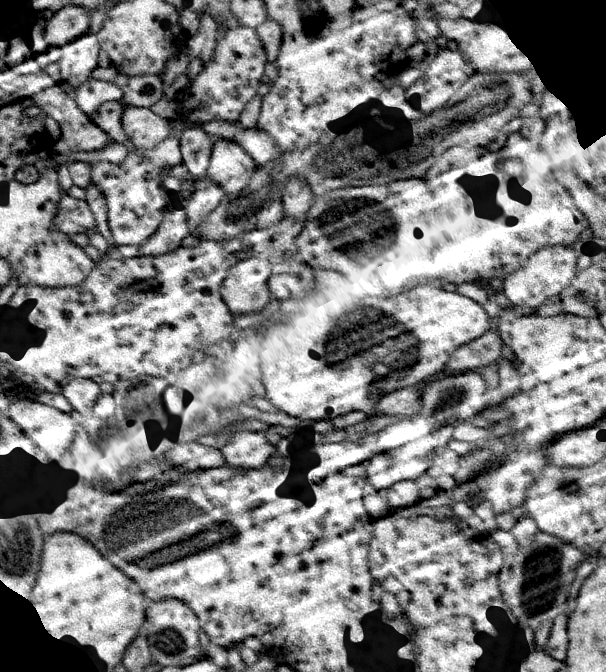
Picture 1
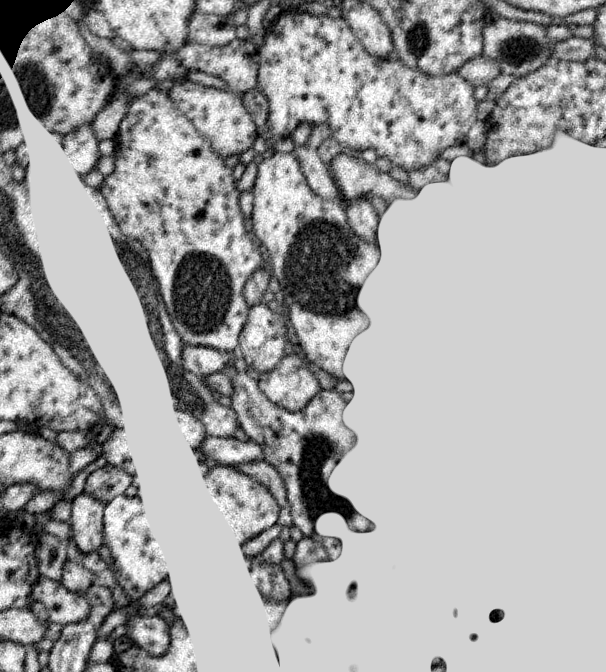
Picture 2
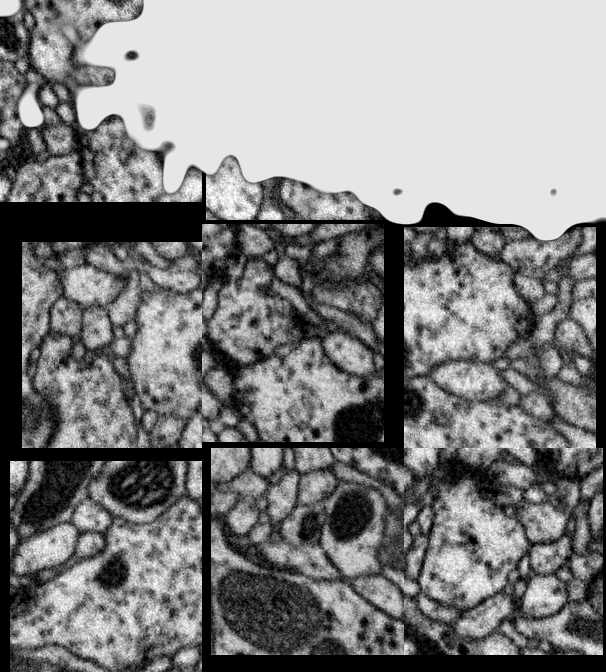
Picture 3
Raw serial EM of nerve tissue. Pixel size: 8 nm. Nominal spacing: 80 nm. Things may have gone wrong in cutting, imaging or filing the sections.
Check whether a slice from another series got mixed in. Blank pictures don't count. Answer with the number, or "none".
none

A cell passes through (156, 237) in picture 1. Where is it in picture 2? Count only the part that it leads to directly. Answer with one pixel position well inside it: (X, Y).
(267, 475)

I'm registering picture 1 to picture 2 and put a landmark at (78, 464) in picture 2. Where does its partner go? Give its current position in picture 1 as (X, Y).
(223, 121)

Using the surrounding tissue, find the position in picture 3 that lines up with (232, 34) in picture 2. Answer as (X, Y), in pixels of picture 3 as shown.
(553, 277)

